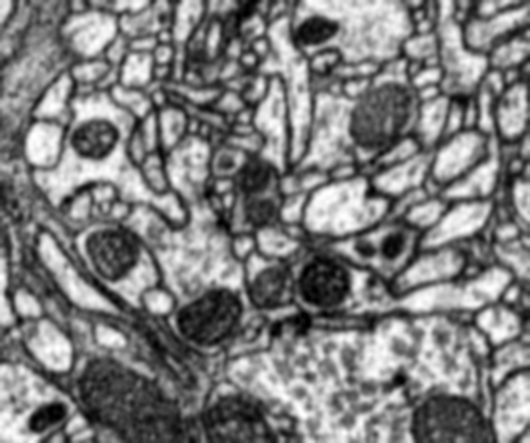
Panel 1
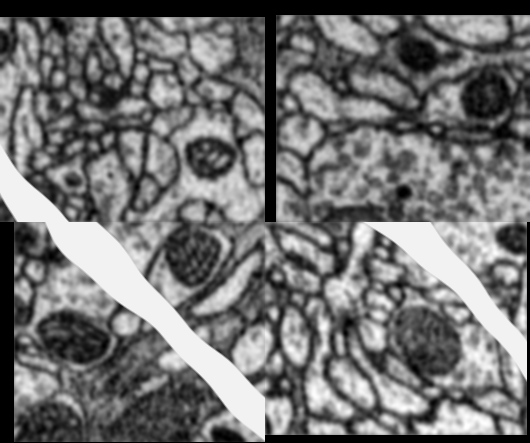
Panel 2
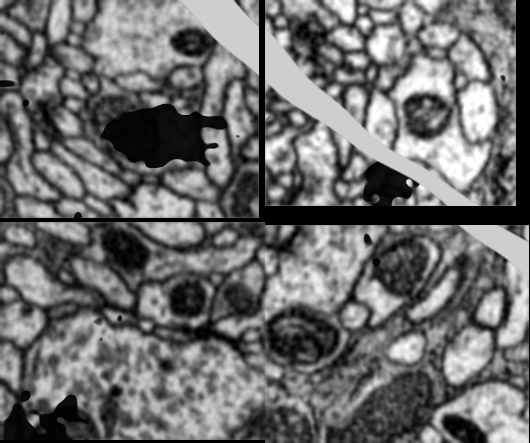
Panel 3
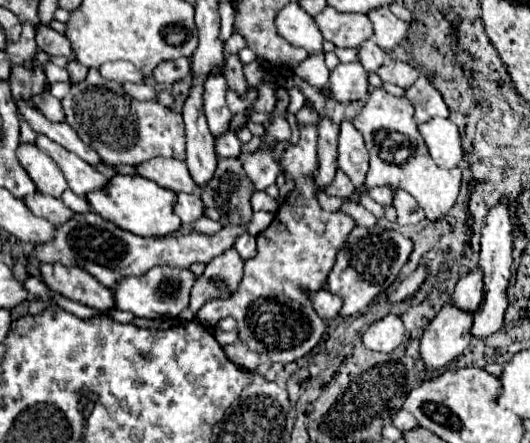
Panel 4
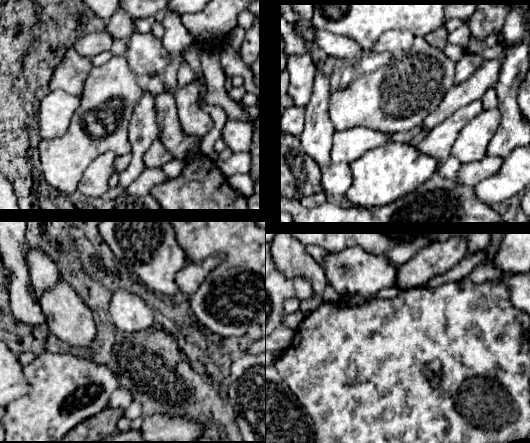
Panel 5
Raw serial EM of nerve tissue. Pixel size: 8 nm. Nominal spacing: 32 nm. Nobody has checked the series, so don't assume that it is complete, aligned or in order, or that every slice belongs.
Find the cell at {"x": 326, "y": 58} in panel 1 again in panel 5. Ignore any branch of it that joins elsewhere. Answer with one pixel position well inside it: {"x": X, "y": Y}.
{"x": 335, "y": 46}

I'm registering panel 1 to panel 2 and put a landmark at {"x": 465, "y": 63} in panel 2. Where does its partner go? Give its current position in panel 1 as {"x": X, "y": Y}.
{"x": 347, "y": 252}

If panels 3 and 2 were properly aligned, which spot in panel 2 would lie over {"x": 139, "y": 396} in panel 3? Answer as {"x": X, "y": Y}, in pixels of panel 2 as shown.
{"x": 429, "y": 196}

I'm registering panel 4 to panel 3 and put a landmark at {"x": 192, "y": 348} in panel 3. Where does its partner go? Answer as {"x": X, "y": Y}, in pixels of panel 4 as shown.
{"x": 172, "y": 337}

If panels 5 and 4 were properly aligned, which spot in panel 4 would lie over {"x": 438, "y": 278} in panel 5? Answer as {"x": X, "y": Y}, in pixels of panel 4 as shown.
{"x": 75, "y": 305}

